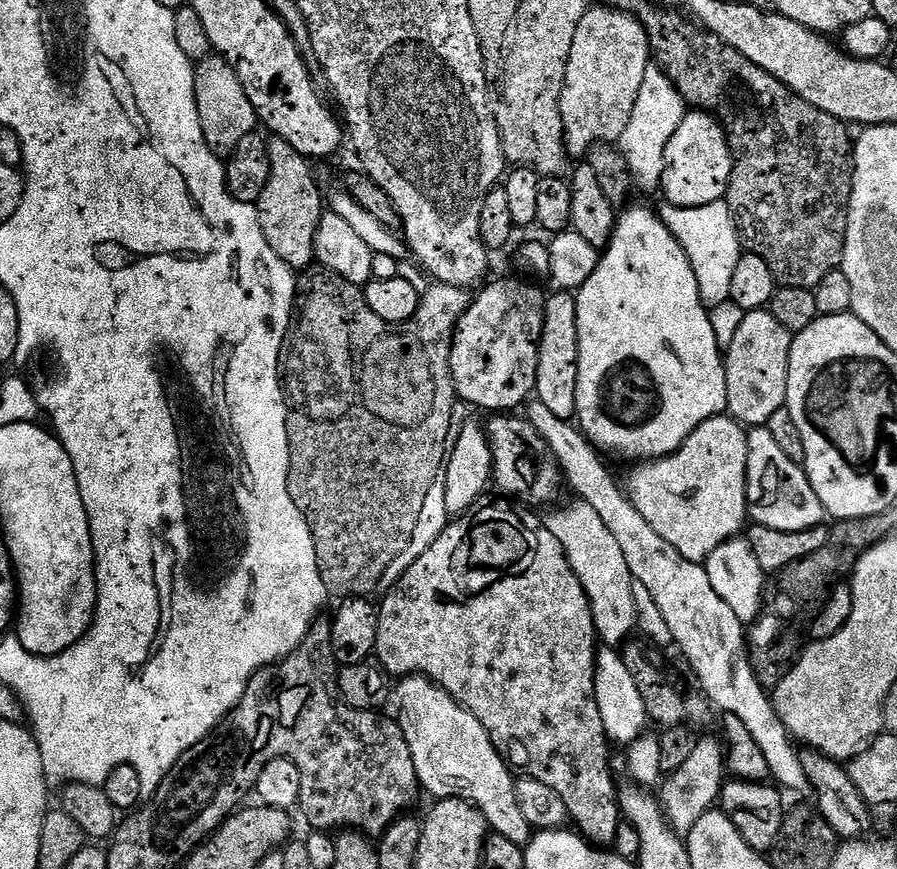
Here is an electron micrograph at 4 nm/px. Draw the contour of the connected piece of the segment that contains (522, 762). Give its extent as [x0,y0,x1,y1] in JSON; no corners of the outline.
[374,498,622,849]

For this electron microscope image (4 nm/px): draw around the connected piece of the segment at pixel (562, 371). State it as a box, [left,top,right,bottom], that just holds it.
[535,291,578,421]

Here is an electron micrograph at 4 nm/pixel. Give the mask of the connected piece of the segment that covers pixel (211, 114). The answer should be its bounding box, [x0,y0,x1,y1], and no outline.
[194,54,257,156]

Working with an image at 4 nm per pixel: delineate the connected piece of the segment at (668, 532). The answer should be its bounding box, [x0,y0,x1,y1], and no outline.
[626,414,748,565]

